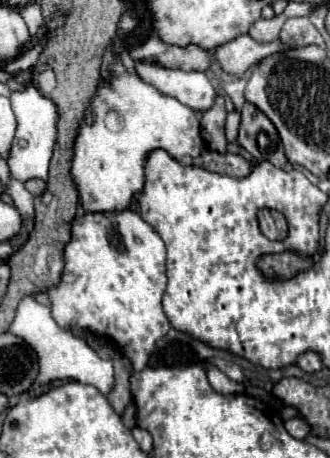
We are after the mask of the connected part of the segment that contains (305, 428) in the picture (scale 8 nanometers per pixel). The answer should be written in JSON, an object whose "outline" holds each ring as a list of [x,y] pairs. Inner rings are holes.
{"outline":[[[294,417],[294,419],[284,421],[284,427],[294,439],[304,439],[310,433],[310,425],[306,425],[306,421],[302,421],[302,417]]]}

